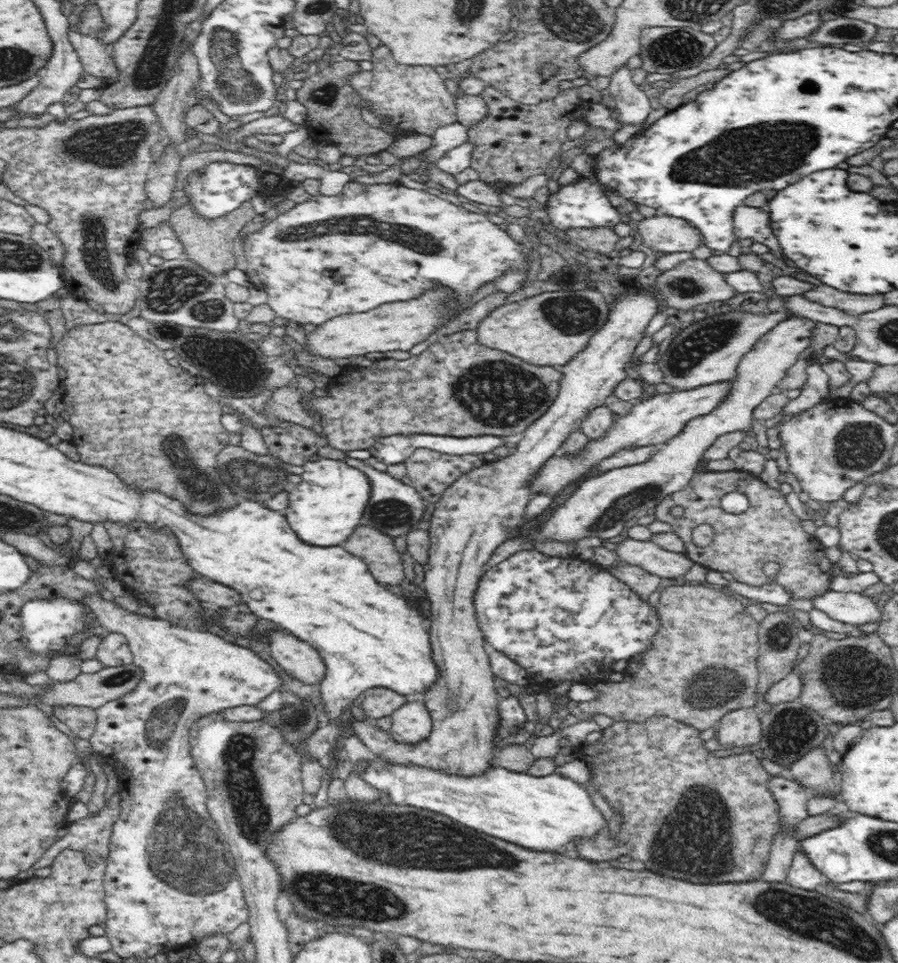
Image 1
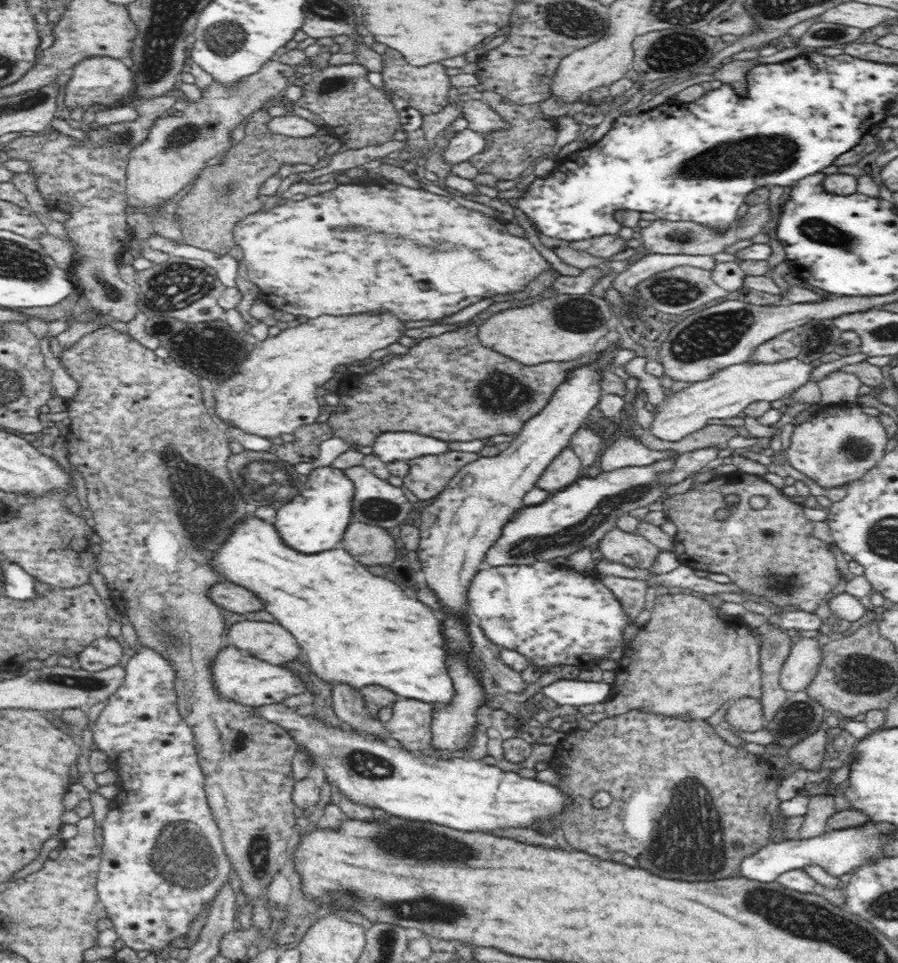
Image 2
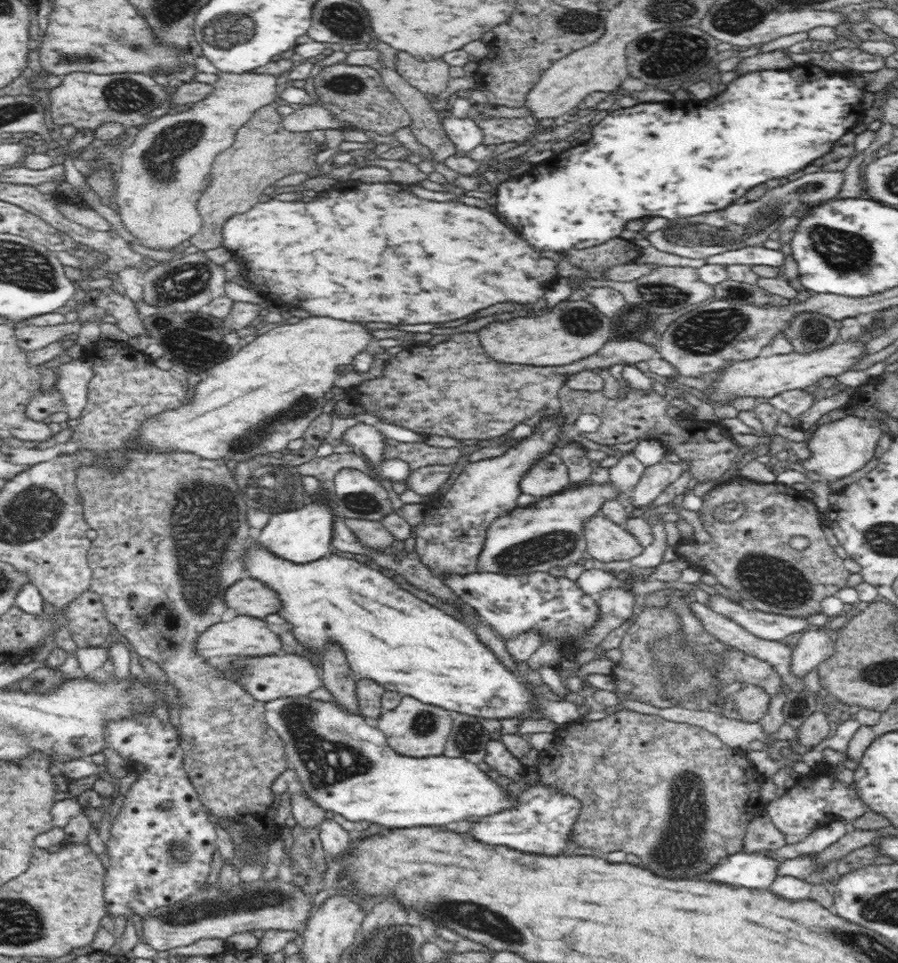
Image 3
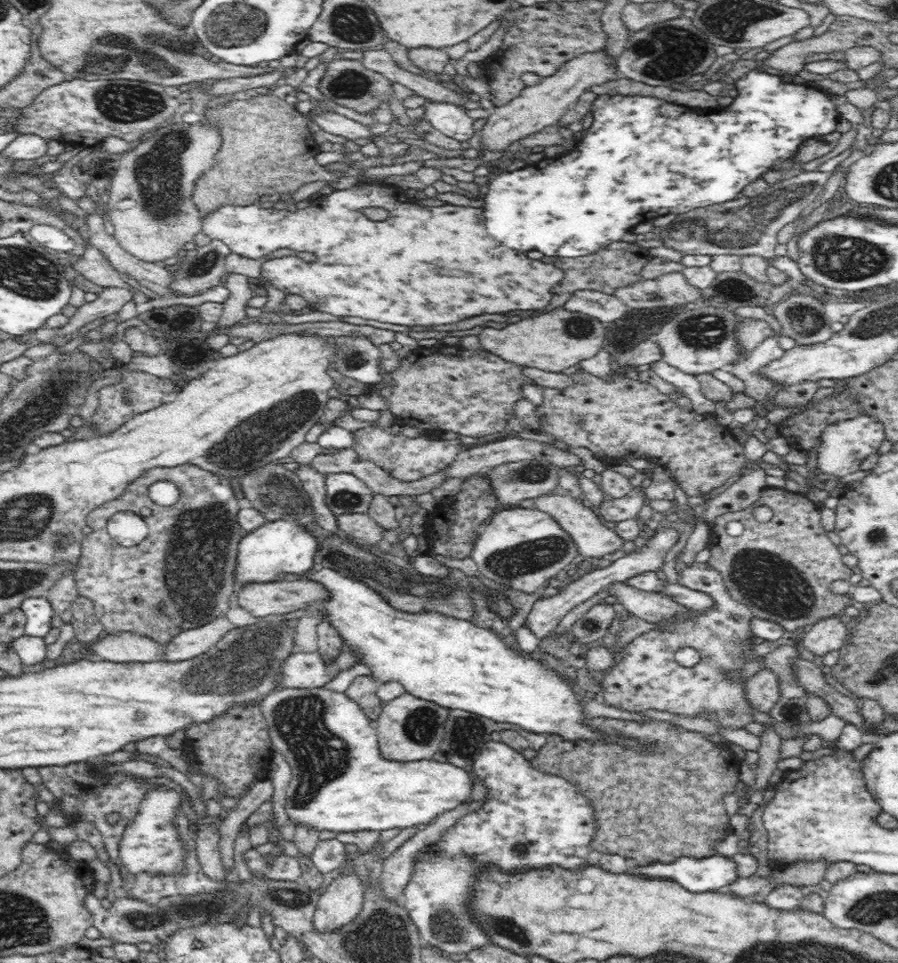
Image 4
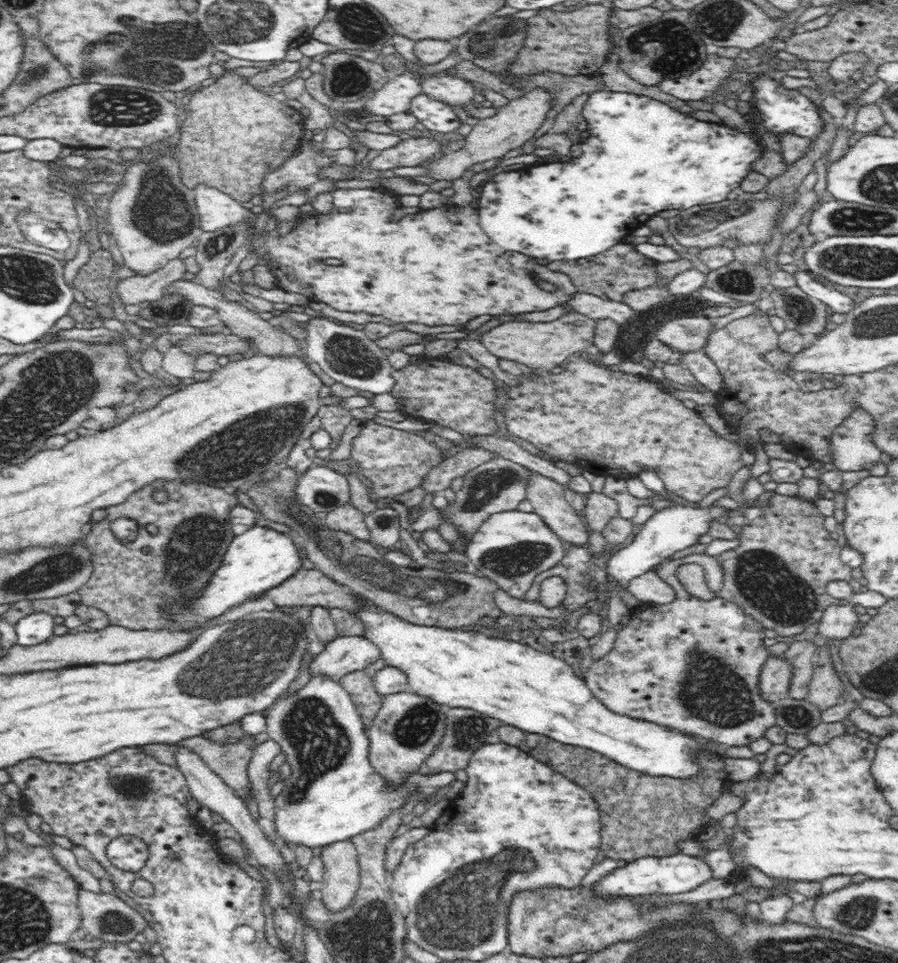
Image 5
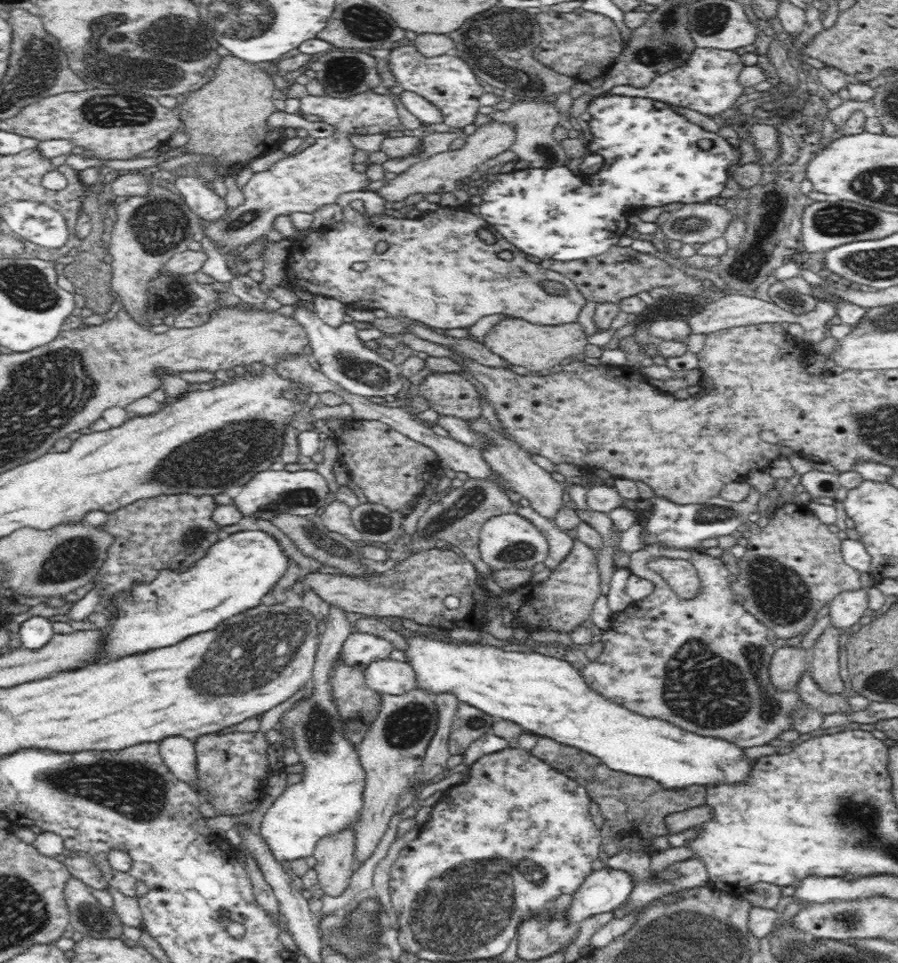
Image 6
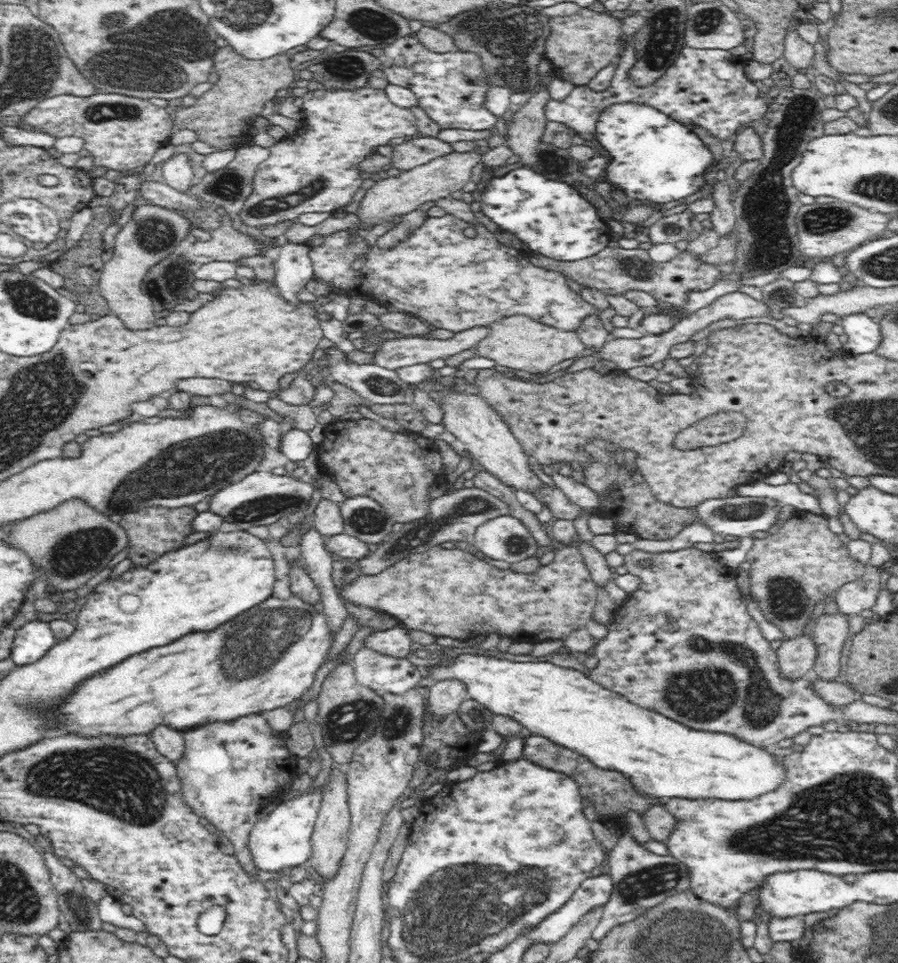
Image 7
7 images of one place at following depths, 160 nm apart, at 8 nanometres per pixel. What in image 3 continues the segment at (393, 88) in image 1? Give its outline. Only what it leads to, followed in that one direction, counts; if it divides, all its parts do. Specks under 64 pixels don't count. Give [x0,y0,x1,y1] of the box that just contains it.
[394,51,451,99]

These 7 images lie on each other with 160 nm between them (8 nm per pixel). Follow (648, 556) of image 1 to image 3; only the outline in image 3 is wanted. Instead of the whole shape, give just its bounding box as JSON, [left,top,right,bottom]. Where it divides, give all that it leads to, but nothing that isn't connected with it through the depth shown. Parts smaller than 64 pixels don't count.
[582,514,644,562]

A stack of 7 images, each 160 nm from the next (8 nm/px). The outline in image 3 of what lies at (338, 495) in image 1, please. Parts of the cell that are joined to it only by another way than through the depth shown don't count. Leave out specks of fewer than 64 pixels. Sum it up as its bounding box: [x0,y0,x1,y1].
[258,482,336,564]

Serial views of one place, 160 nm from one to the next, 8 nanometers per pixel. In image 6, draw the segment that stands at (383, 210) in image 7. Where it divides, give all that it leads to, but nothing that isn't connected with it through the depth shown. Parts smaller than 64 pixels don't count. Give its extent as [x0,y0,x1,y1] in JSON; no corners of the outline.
[376,120,516,202]

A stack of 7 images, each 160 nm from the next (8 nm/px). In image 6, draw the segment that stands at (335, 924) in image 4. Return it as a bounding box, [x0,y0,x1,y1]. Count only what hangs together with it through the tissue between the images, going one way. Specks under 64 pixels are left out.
[314,828,355,897]

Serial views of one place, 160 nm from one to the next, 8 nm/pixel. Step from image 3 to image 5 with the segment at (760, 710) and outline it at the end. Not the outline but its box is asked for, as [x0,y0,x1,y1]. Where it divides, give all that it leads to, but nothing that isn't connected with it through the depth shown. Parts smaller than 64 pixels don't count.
[759,656,792,703]

